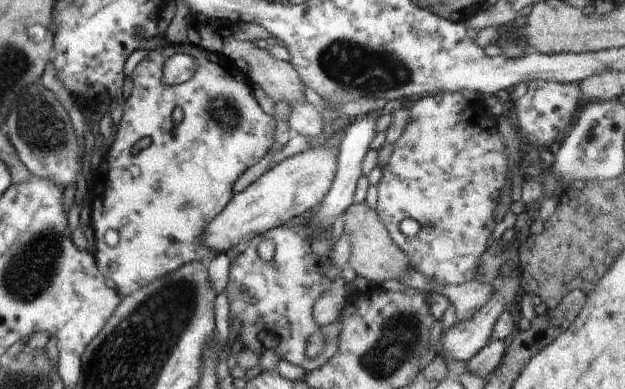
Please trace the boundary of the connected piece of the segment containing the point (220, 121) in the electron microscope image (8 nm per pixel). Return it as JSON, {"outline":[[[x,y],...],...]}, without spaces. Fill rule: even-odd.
{"outline":[[[163,42],[156,48],[152,49],[142,61],[138,63],[134,71],[132,72],[132,92],[130,92],[130,97],[125,101],[123,108],[123,116],[119,122],[119,127],[115,134],[115,139],[113,143],[109,146],[109,150],[106,154],[103,154],[101,162],[106,162],[108,164],[108,174],[104,177],[100,170],[100,164],[97,169],[91,171],[93,174],[93,184],[91,189],[91,196],[89,198],[90,203],[90,214],[89,218],[91,220],[91,225],[93,228],[94,236],[96,238],[96,249],[94,253],[96,268],[100,270],[100,274],[106,279],[112,280],[115,284],[115,290],[119,293],[122,298],[125,296],[130,296],[136,290],[144,288],[150,282],[154,282],[156,278],[162,278],[166,274],[178,270],[180,266],[188,264],[190,261],[205,261],[208,263],[211,259],[217,256],[216,252],[208,250],[208,246],[204,246],[202,242],[202,234],[206,230],[206,226],[216,218],[224,210],[224,207],[232,200],[233,193],[232,188],[234,188],[234,182],[250,168],[254,166],[260,158],[262,158],[268,150],[274,144],[274,138],[276,134],[275,119],[273,116],[268,115],[260,107],[258,101],[254,97],[254,84],[248,78],[232,58],[227,58],[223,54],[216,54],[210,52],[206,49],[202,49],[198,45],[193,45],[192,43],[184,44],[170,44],[168,42]],[[176,53],[186,53],[193,56],[198,64],[197,70],[194,72],[191,79],[186,82],[177,85],[166,85],[162,82],[164,68],[164,62],[170,58],[170,56]],[[143,138],[150,138],[150,144],[146,148],[142,148],[138,154],[132,154],[131,150],[133,146]],[[108,228],[118,231],[119,242],[115,247],[111,247],[104,241],[104,234]]]}

